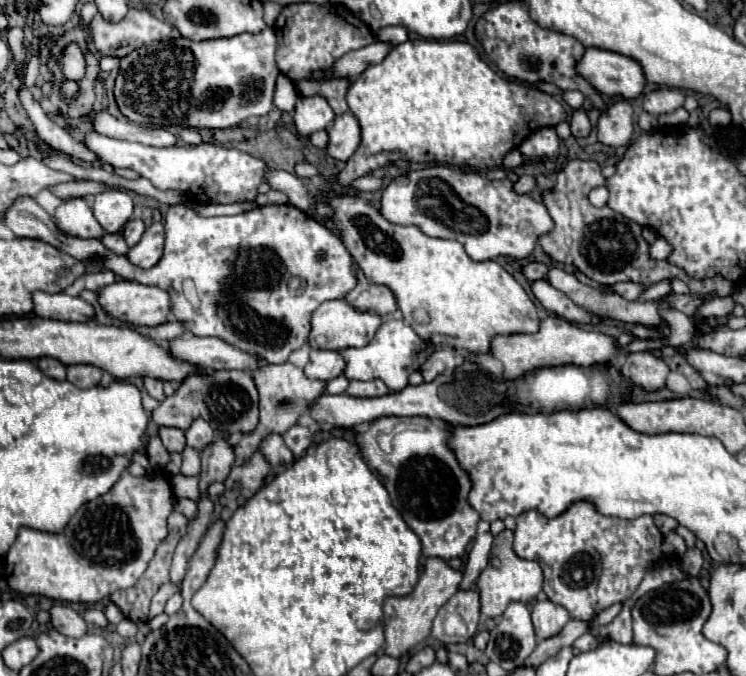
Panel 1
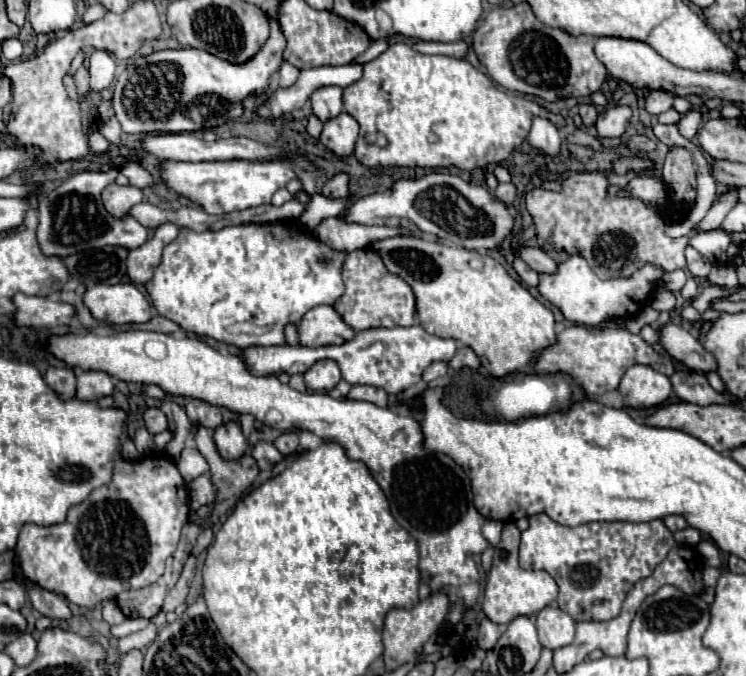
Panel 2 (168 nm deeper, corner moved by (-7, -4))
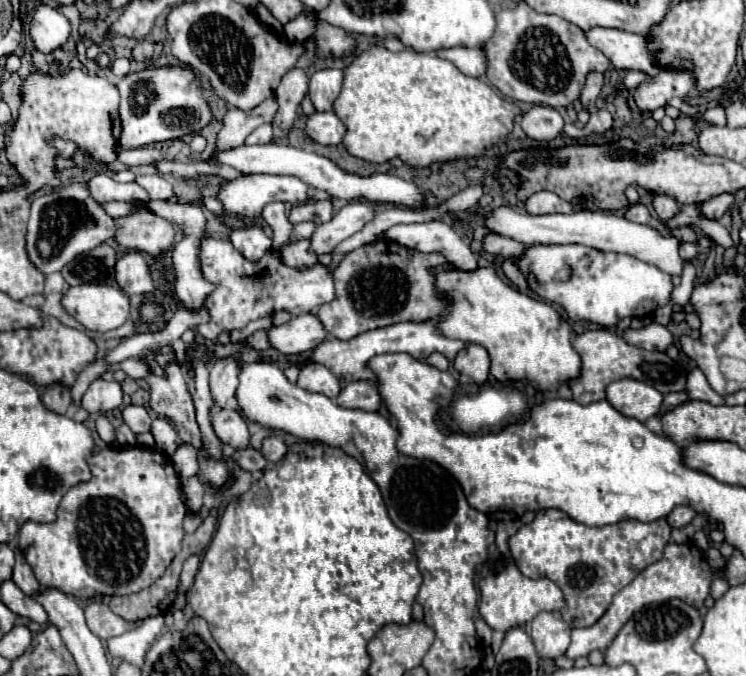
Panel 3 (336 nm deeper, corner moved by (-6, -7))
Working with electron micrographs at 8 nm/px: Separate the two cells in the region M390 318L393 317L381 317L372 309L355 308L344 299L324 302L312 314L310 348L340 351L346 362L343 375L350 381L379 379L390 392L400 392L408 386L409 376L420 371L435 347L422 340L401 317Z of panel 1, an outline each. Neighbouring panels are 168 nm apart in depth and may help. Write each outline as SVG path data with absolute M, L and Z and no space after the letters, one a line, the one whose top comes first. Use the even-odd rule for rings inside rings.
M344 299L330 300L321 304L312 314L312 329L309 345L312 349L342 351L347 348L367 346L380 327L386 322L385 317L372 312L372 309L355 308Z
M393 317L386 318L386 322L380 327L380 331L376 332L373 340L371 340L367 346L347 348L346 350L340 351L340 354L344 356L346 362L343 375L346 376L348 380L368 381L379 379L385 382L390 392L400 392L408 386L409 376L415 371L420 371L423 363L426 362L433 351L435 351L435 347L425 342L425 340L422 340L404 319L397 317L398 320L390 320L390 318Z

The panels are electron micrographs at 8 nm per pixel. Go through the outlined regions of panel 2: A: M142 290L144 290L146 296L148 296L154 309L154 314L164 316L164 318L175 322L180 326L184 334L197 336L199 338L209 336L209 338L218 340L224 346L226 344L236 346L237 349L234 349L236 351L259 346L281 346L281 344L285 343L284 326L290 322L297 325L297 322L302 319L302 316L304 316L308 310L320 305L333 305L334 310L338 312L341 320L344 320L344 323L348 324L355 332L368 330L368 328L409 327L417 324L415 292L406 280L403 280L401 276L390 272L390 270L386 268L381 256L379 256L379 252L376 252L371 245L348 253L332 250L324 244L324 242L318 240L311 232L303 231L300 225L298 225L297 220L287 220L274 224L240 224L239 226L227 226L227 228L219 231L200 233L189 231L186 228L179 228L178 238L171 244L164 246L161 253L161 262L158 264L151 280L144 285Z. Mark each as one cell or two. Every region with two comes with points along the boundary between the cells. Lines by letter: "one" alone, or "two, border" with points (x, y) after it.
A: two, border (346, 253), (340, 269), (344, 289), (333, 305)

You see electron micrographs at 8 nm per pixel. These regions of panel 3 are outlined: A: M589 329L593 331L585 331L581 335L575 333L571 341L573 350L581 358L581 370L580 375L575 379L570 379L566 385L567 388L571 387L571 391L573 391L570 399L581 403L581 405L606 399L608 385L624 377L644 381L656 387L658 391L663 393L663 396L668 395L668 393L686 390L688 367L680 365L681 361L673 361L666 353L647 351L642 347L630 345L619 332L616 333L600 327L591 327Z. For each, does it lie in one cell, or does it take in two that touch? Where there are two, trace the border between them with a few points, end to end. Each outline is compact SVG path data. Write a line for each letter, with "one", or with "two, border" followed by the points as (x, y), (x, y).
A: one

